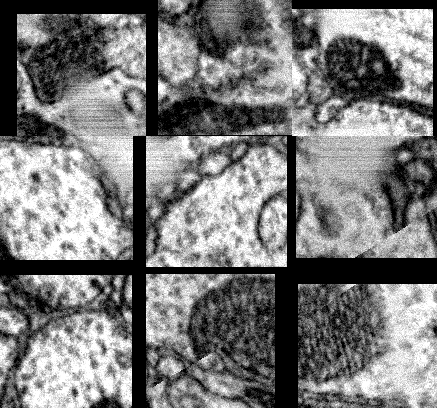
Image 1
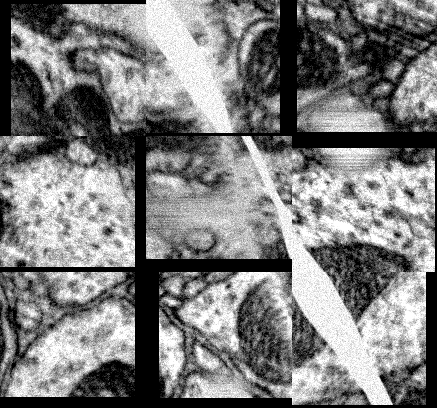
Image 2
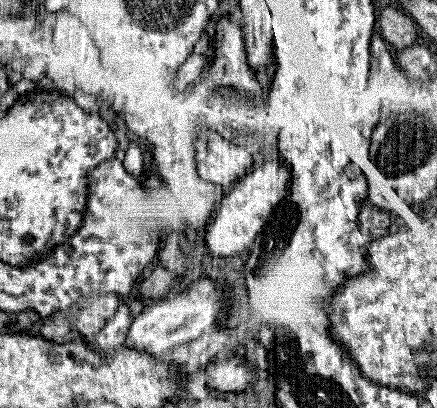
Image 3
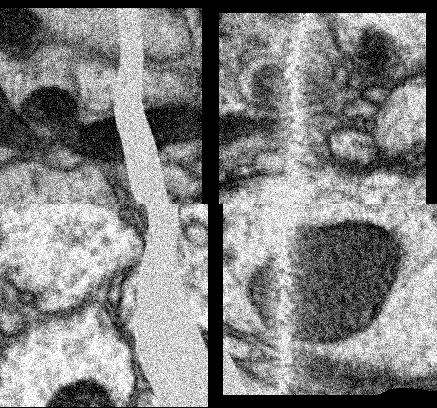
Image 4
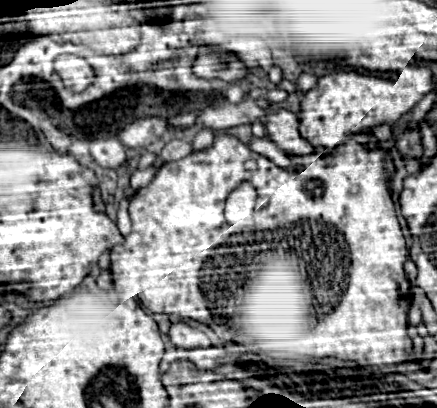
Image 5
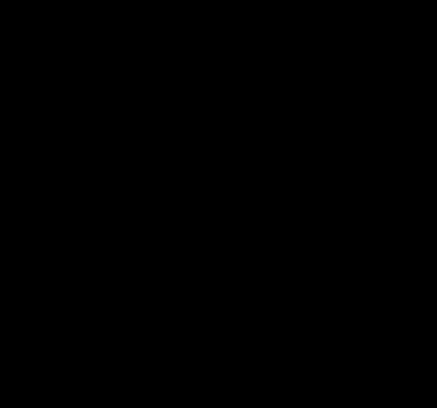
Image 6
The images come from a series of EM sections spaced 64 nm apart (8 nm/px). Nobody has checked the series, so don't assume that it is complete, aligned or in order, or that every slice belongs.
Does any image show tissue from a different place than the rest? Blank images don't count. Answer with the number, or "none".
3

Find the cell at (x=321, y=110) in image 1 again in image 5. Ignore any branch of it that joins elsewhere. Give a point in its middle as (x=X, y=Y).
(x=306, y=82)

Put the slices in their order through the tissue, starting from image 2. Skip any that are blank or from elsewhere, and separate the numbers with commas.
2, 4, 5, 1

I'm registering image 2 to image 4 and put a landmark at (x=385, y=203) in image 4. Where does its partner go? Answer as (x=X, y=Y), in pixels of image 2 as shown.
(x=394, y=199)

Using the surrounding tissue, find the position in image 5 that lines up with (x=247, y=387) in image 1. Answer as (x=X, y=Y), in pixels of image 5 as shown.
(x=231, y=359)

